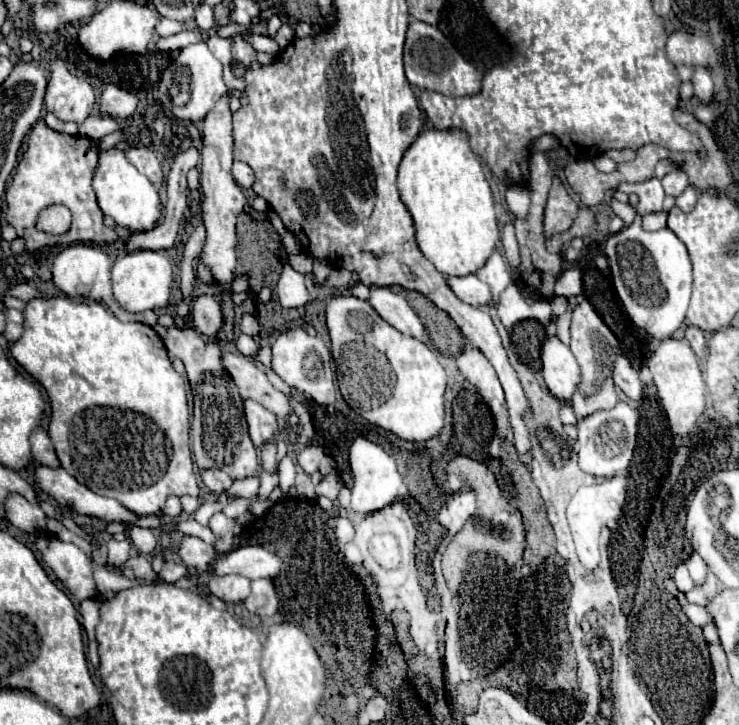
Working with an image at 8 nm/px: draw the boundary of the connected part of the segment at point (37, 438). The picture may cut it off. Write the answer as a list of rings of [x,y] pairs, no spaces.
[[[38,428],[36,434],[32,434],[32,454],[34,454],[34,460],[38,464],[50,466],[50,468],[60,466],[60,460],[56,456],[54,444],[52,444],[52,440],[48,438],[48,434],[42,428]]]

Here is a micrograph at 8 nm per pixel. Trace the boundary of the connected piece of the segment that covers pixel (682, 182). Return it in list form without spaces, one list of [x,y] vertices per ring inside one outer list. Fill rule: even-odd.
[[[676,168],[676,170],[672,170],[670,174],[666,174],[662,178],[662,186],[664,186],[666,194],[680,196],[684,192],[684,188],[688,186],[688,178],[686,178],[686,174],[680,168]]]

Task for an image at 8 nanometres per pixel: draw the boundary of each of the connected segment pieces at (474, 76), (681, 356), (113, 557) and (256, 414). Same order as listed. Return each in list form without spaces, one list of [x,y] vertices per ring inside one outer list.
[[[414,20],[410,22],[404,46],[404,68],[410,84],[426,90],[436,90],[446,96],[470,96],[480,90],[482,74],[464,60],[464,56],[454,48],[454,44],[434,26]]]
[[[674,338],[662,340],[658,348],[649,354],[647,366],[658,388],[658,398],[668,416],[670,430],[678,436],[692,434],[698,424],[698,418],[706,410],[706,394],[708,394],[706,382],[700,372],[698,356],[694,354],[692,346],[688,344],[688,340],[674,340]]]
[[[114,538],[108,540],[108,564],[114,564],[114,566],[120,566],[128,560],[128,550],[130,550],[130,542],[124,540],[124,542],[116,542]]]
[[[246,400],[244,406],[246,406],[246,420],[248,420],[248,428],[250,428],[250,438],[256,448],[260,448],[262,444],[272,442],[280,436],[278,420],[270,410],[266,410],[262,404],[258,404],[254,400]]]

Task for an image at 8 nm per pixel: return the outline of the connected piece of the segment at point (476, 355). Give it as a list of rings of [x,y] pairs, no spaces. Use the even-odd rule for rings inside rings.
[[[466,344],[462,354],[456,356],[456,364],[464,378],[478,388],[482,394],[484,402],[490,406],[494,416],[500,416],[502,430],[508,424],[508,410],[506,410],[506,400],[504,400],[504,390],[500,386],[500,380],[492,368],[492,364],[484,358],[480,350],[476,350],[472,344]],[[506,416],[506,418],[504,418]]]

